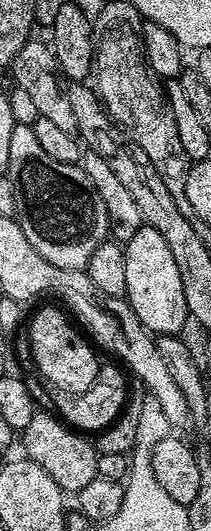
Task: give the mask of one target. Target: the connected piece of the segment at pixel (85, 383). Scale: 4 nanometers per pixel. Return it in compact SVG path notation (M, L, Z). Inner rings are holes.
M46 305L43 309L36 310L34 318L30 321L30 353L34 356L35 367L39 369L35 370L54 389L63 389L69 393L88 391L100 368L100 360L98 361L97 357L99 354L95 346L84 336L83 330L65 312L63 313Z

